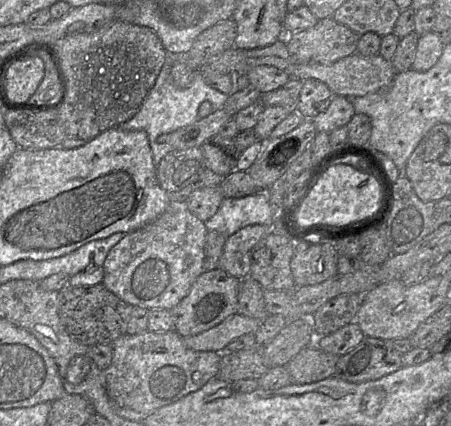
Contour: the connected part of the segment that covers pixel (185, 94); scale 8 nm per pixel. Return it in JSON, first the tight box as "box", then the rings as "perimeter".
{"box":[118,55,229,168],"perimeter":[[[167,55],[156,82],[144,99],[139,112],[130,120],[118,126],[125,131],[145,131],[148,134],[149,145],[156,168],[161,159],[172,151],[171,146],[167,143],[158,143],[157,139],[160,135],[172,133],[198,121],[198,109],[204,101],[209,101],[212,104],[213,112],[215,112],[223,108],[229,97],[229,95],[221,93],[206,84],[201,74],[195,76],[189,87],[184,89],[176,87],[172,82],[170,70],[173,62],[179,56],[184,55]]]}

